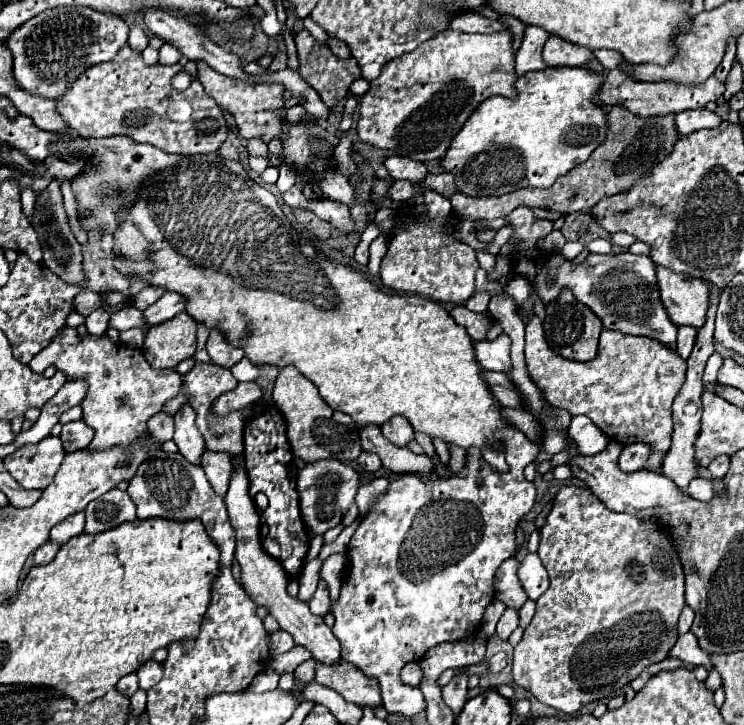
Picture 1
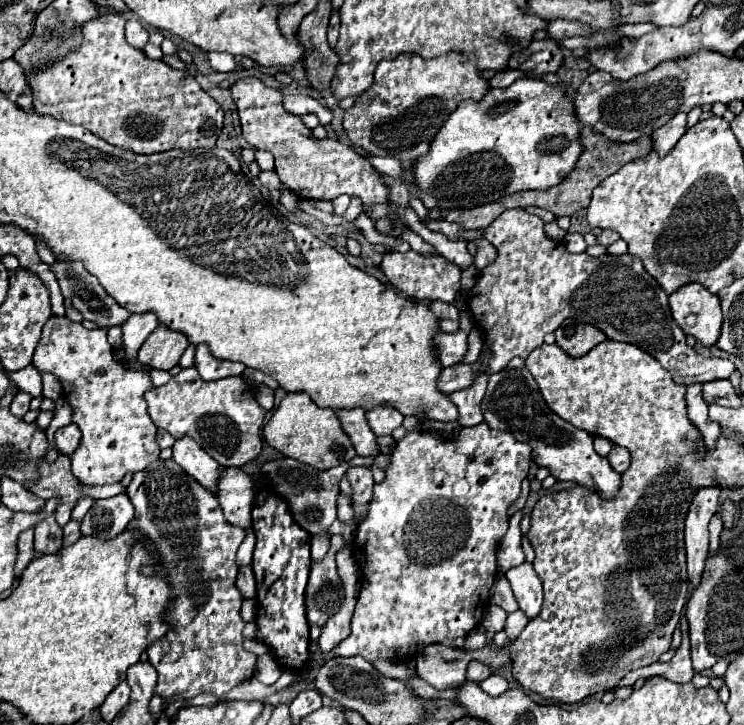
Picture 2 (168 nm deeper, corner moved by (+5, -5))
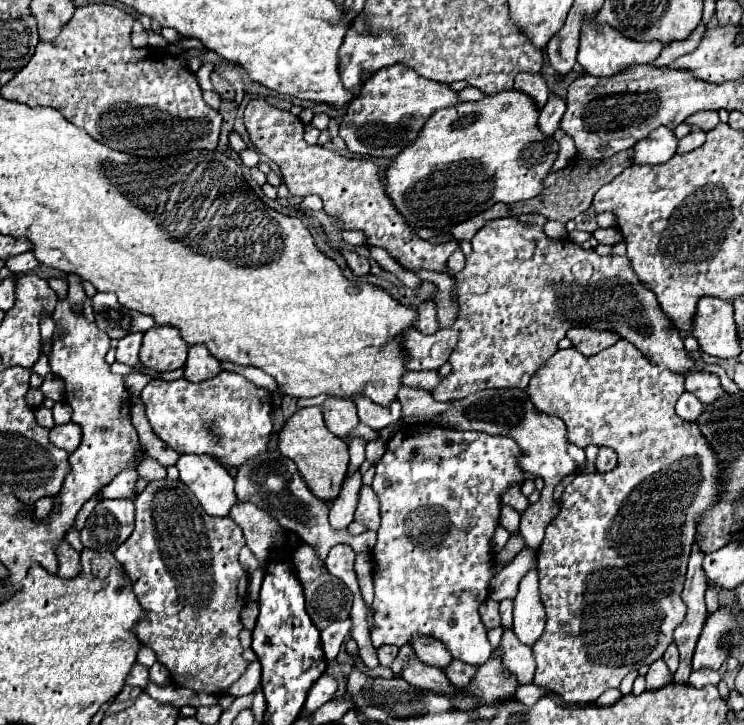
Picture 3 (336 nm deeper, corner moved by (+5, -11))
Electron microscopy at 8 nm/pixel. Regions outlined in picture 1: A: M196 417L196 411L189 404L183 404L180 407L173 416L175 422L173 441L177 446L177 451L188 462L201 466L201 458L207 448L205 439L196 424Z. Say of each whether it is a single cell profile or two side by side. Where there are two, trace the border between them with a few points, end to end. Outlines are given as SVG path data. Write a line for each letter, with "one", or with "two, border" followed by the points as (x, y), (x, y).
A: one

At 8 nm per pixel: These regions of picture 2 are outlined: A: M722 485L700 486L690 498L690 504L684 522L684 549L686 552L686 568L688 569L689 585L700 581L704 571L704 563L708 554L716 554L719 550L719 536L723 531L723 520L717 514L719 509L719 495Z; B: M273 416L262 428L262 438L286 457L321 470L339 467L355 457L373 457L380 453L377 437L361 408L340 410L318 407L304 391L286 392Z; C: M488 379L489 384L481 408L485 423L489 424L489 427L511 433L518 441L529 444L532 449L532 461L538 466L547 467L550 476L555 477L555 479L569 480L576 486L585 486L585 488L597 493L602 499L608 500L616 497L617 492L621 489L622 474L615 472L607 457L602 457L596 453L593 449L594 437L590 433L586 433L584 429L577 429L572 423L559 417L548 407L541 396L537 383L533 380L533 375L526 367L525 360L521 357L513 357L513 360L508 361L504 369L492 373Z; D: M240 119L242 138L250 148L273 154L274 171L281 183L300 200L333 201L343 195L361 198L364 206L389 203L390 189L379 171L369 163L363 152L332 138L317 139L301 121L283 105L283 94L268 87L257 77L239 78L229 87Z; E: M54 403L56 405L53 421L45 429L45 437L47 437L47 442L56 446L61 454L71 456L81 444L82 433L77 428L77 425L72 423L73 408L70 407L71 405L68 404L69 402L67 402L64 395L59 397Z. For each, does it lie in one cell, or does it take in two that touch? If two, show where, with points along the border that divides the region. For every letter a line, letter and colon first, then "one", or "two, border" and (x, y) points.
A: two, border (716, 513), (710, 517), (707, 525), (708, 550), (710, 553)
B: two, border (337, 412), (336, 417), (352, 442), (357, 454)
C: one
D: one
E: two, border (71, 423), (61, 426), (54, 433), (53, 441), (55, 445)

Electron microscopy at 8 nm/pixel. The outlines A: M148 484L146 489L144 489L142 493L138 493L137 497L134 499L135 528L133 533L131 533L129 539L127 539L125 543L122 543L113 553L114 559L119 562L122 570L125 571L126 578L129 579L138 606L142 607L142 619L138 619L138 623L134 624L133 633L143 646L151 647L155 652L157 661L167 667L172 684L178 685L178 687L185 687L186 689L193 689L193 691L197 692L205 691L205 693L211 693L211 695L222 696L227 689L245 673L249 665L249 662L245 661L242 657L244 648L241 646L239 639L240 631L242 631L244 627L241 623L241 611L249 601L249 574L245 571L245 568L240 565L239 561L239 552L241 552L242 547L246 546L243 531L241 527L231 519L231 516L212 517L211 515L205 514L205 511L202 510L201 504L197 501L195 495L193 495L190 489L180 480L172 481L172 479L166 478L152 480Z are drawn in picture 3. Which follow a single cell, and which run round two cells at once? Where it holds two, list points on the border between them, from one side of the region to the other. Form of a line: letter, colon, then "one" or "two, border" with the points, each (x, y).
A: one

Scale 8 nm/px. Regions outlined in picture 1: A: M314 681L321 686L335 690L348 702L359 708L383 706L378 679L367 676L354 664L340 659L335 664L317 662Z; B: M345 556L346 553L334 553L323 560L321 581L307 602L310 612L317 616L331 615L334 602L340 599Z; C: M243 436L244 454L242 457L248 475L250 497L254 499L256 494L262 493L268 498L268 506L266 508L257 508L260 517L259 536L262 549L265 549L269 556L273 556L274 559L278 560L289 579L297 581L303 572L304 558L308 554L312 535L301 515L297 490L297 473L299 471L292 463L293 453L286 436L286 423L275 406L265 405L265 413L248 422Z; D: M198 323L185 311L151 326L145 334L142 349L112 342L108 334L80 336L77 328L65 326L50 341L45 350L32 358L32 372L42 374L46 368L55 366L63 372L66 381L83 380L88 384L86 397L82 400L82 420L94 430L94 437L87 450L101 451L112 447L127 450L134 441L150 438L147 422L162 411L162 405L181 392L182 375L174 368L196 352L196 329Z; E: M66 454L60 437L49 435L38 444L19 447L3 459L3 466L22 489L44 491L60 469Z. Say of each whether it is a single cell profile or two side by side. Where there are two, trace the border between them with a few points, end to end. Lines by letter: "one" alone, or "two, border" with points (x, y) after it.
A: one
B: two, border (321, 581), (324, 580), (326, 582), (330, 596), (330, 603), (326, 610), (327, 614)
C: one
D: two, border (141, 349), (143, 356), (155, 368), (169, 367), (172, 369)
E: one

